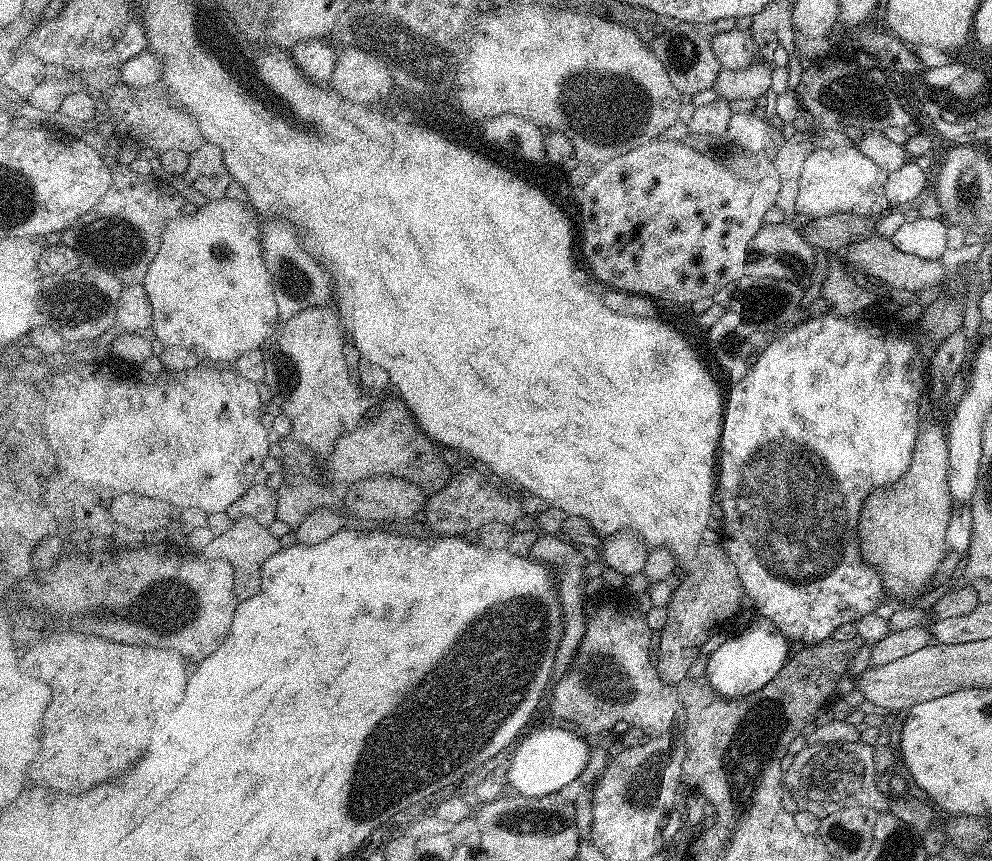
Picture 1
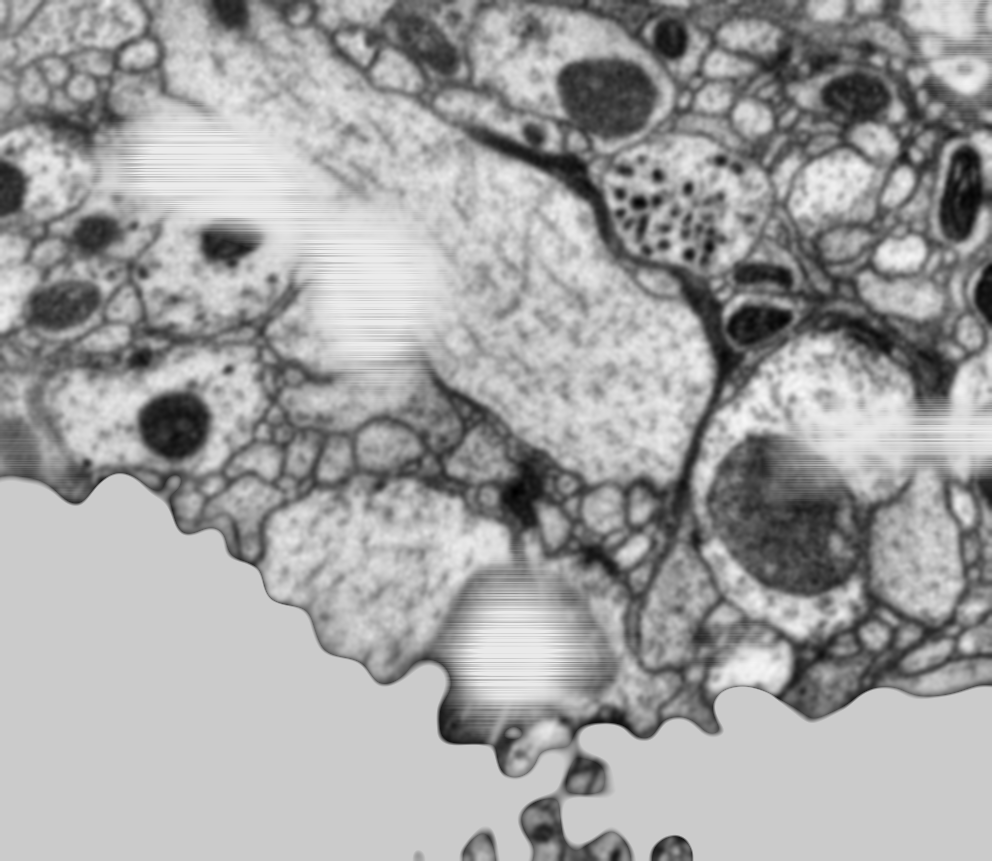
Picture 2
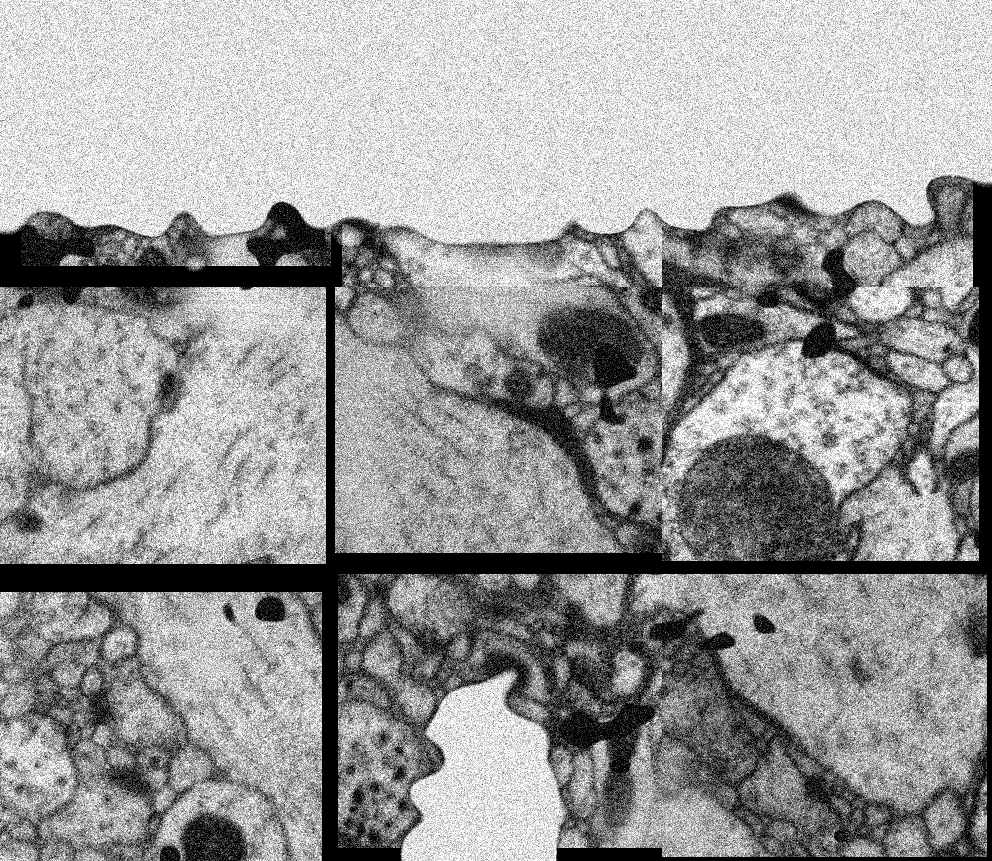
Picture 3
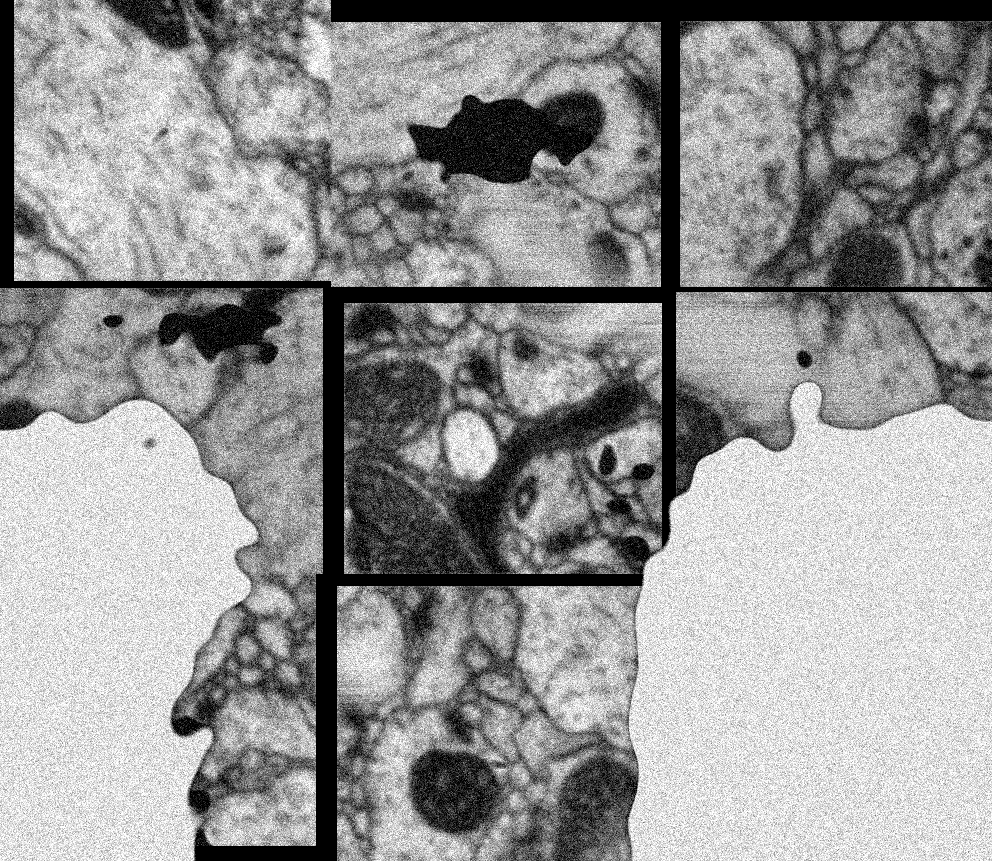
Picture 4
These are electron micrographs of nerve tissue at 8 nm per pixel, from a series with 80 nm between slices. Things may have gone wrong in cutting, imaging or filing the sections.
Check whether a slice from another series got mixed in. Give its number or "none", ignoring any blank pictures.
none

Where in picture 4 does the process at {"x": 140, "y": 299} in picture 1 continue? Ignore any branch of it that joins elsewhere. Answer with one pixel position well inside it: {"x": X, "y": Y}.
{"x": 632, "y": 214}

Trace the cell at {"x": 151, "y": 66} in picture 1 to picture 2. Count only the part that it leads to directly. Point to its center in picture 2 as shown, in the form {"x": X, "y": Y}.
{"x": 143, "y": 54}

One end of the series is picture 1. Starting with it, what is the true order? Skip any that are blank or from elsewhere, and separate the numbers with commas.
1, 2, 3, 4

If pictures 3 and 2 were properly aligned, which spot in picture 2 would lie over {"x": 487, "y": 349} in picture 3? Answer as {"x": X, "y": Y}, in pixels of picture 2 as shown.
{"x": 507, "y": 99}

